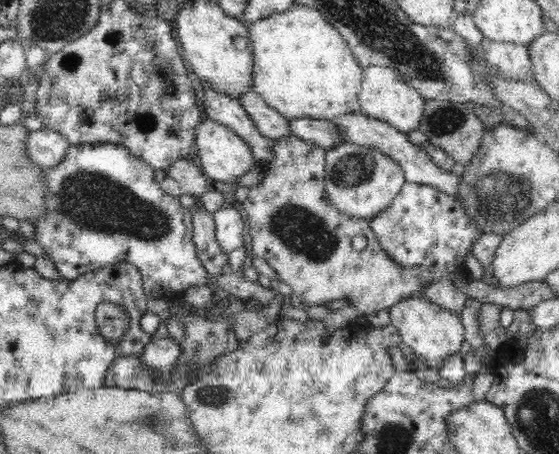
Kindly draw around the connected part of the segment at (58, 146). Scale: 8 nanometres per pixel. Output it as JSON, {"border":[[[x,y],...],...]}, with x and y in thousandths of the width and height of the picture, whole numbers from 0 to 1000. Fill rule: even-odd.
{"border":[[[88,282],[59,286],[48,313],[50,337],[59,355],[81,370],[106,366],[120,348],[129,319],[120,300]]]}

